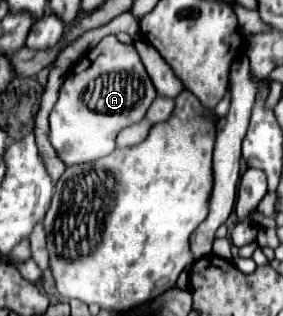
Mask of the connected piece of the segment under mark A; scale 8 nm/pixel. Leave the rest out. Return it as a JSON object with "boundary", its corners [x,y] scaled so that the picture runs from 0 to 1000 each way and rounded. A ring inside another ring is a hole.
{"boundary":[[[378,114],[329,158],[314,158],[293,184],[279,184],[279,196],[251,215],[244,241],[230,247],[216,291],[208,291],[208,316],[173,367],[173,392],[180,392],[173,449],[230,525],[329,513],[343,500],[364,500],[406,475],[406,437],[435,405],[505,380],[505,367],[512,367],[519,342],[534,335],[534,323],[548,316],[548,304],[555,304],[555,291],[491,190],[491,171],[477,165],[477,152],[420,133],[406,114]]]}

